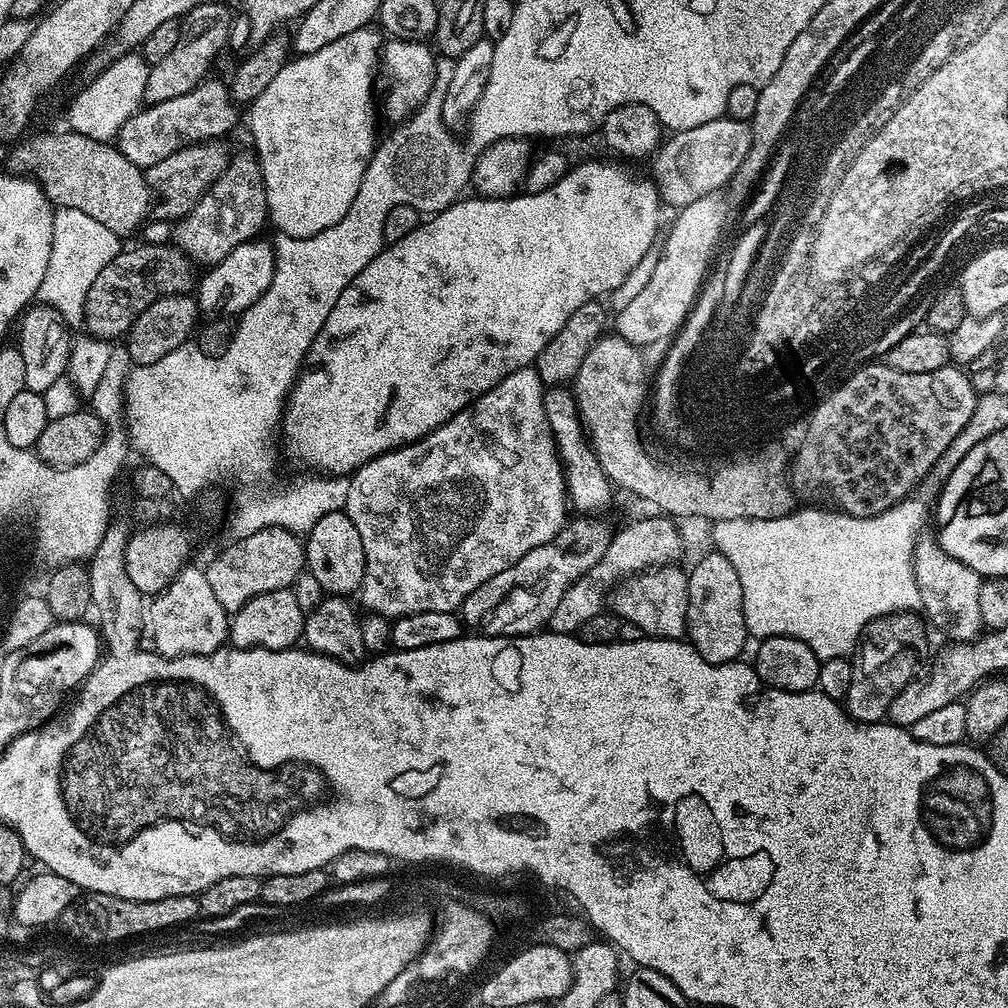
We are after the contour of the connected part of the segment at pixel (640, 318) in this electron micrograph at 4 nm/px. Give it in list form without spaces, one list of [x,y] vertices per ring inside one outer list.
[[[698,198],[698,202],[690,202],[675,215],[676,221],[657,253],[654,271],[645,289],[616,314],[615,335],[639,348],[673,337],[697,303],[700,283],[705,283],[708,272],[704,269],[704,256],[719,227],[721,204],[715,204],[714,199]]]

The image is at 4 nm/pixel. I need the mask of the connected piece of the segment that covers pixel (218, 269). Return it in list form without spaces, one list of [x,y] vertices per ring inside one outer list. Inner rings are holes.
[[[257,238],[242,242],[226,258],[222,258],[217,264],[211,265],[208,272],[199,277],[194,288],[196,305],[200,307],[201,313],[208,314],[239,314],[245,312],[251,304],[258,302],[262,294],[270,286],[276,269],[276,249],[271,239]],[[204,276],[204,277],[203,277]]]

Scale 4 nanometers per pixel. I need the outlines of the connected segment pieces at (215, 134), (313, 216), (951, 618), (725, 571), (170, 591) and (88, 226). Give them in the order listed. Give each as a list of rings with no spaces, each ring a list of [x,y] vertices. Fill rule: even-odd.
[[[205,78],[196,88],[178,98],[141,107],[121,126],[118,147],[134,166],[146,170],[154,166],[154,162],[162,162],[162,158],[170,158],[170,154],[186,146],[227,137],[227,132],[239,120],[241,123],[242,112],[232,99],[229,85],[225,81],[223,84],[220,80]]]
[[[375,27],[359,28],[354,30],[354,34],[346,34],[346,38],[338,38],[338,42],[330,42],[330,46],[322,46],[322,50],[314,50],[314,54],[306,54],[305,56],[297,55],[295,58],[289,59],[287,64],[282,66],[282,70],[278,70],[278,74],[271,80],[270,86],[266,86],[266,90],[262,90],[262,94],[258,94],[258,98],[253,100],[246,108],[246,124],[248,120],[248,132],[252,135],[252,140],[256,143],[254,155],[260,162],[262,170],[262,178],[264,179],[264,189],[266,190],[266,202],[268,203],[268,219],[271,227],[276,227],[277,233],[289,236],[290,238],[310,238],[314,234],[318,234],[322,230],[326,230],[330,226],[334,226],[338,222],[342,222],[342,218],[346,218],[346,210],[350,210],[350,206],[354,202],[354,198],[358,194],[358,186],[362,186],[362,178],[366,174],[366,166],[372,161],[372,154],[378,147],[378,135],[376,136],[376,112],[378,116],[378,104],[372,101],[372,83],[376,80],[376,72],[378,76],[378,53],[382,48],[381,33]]]
[[[936,538],[917,540],[912,565],[920,591],[920,608],[927,623],[945,632],[952,642],[971,642],[981,635],[984,623],[978,606],[978,590],[982,583],[980,575],[958,562],[958,558],[950,558]]]
[[[708,550],[708,553],[696,564],[696,569],[688,572],[688,626],[687,639],[702,658],[711,664],[730,664],[744,648],[744,643],[750,640],[748,627],[744,621],[744,607],[742,606],[742,582],[738,582],[738,574],[734,566],[721,552]]]
[[[203,567],[181,568],[161,592],[155,593],[153,600],[156,601],[153,604],[151,601],[146,608],[146,628],[154,634],[160,655],[205,656],[225,647],[230,614],[218,602]]]
[[[73,207],[57,209],[53,216],[50,262],[38,293],[41,303],[57,309],[69,327],[79,327],[84,321],[86,294],[99,274],[122,251],[121,237],[113,234],[102,222]]]

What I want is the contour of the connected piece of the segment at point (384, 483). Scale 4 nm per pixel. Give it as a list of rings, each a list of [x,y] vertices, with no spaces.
[[[522,366],[514,374],[505,376],[502,382],[498,382],[498,386],[494,386],[486,394],[475,397],[467,408],[454,414],[454,418],[438,426],[428,436],[419,437],[412,444],[382,454],[351,473],[350,494],[346,494],[346,511],[350,522],[354,522],[354,530],[358,530],[358,538],[362,538],[362,550],[366,554],[364,583],[360,585],[359,595],[364,596],[365,609],[369,613],[395,618],[406,614],[422,614],[430,610],[456,612],[465,598],[474,590],[478,590],[478,586],[482,586],[482,582],[494,578],[494,574],[502,574],[502,570],[514,566],[514,562],[530,554],[534,546],[550,542],[565,528],[564,515],[570,512],[569,496],[565,487],[564,469],[560,457],[556,455],[556,443],[552,441],[552,431],[546,422],[545,391],[535,367]]]

